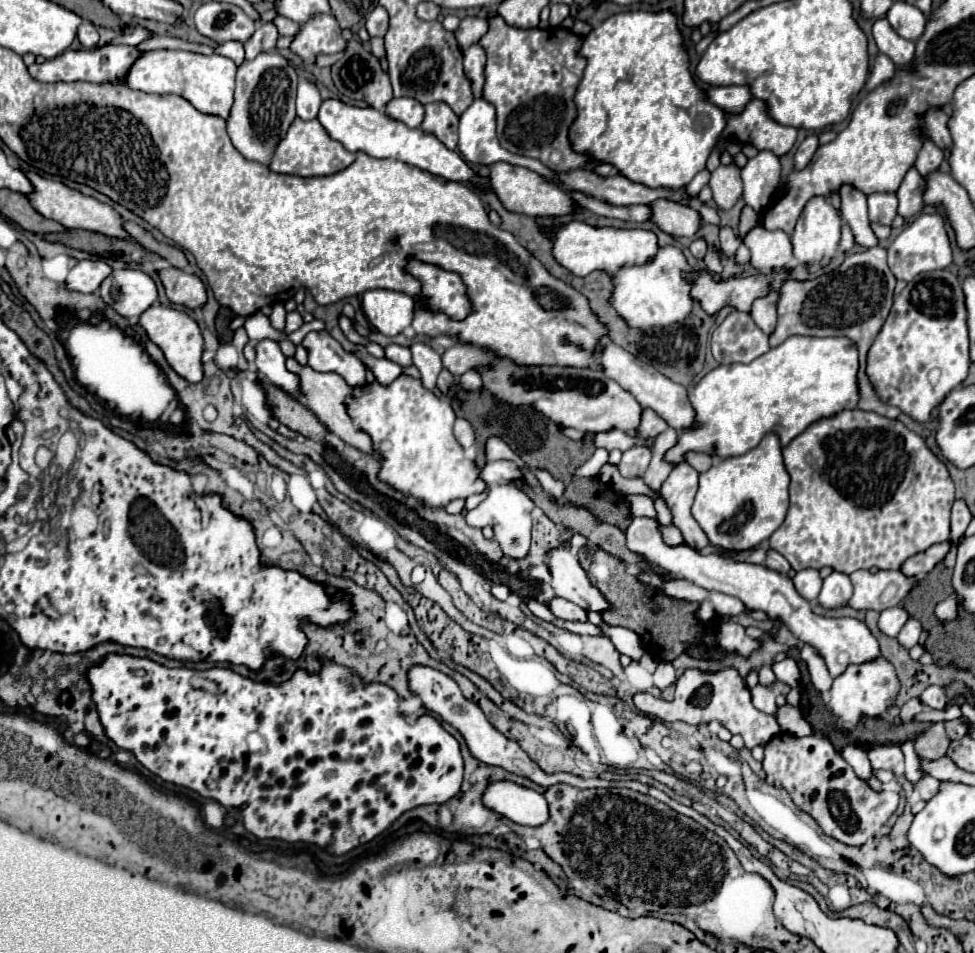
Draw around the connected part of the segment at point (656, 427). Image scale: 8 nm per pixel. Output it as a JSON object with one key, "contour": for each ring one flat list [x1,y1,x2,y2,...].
{"contour":[[644,407,642,409,642,417,640,417,640,427,636,429,636,435,642,439,654,439,656,435,660,435,662,431,668,429,668,423,656,415,656,411]]}

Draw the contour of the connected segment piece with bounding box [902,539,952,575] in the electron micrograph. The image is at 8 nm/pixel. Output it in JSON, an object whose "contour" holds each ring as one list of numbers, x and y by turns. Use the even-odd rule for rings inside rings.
{"contour":[[948,539,948,541,944,541,944,543,932,545,930,549,926,549,926,551,922,551,922,553,910,557,910,559,902,565,902,573,906,573,906,575,924,575,924,573,932,571,934,565,940,563,940,561,948,555,950,545,952,545,952,541]]}

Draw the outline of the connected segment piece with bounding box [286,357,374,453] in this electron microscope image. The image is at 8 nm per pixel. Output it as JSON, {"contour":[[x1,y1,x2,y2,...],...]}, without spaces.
{"contour":[[286,357,286,363,288,363,288,371,292,371,294,375,300,375,300,391,304,391,304,403,306,407,318,417,318,421,326,427,326,431,338,435,344,443,360,449,362,453,374,453,372,449,372,443,370,443,370,437,364,433,364,431,356,431,348,413,346,413,346,407,344,407,344,399,350,395,350,387,348,383,344,383,344,379,336,373,318,373,318,371,312,371,312,367,308,365,300,365,294,357]]}

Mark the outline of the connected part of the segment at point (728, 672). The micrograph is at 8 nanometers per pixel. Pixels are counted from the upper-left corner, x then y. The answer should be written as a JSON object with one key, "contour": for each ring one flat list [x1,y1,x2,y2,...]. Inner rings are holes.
{"contour":[[732,667,716,671,716,673,704,673,704,671,698,671,698,669,688,669,676,681,674,701,668,703,668,701,658,699,650,693,636,693,634,695,634,705,640,713,644,713,652,719,666,721,666,723,668,721,684,721,684,723,690,723,690,725,700,725,700,723,718,721,732,735,742,735,748,749,752,749,756,745,764,745,780,733,780,727,778,727,776,719,772,715,766,715,766,713,758,711,752,705,752,697,750,697,750,691,748,691,746,683,740,679,738,671,732,669]]}

